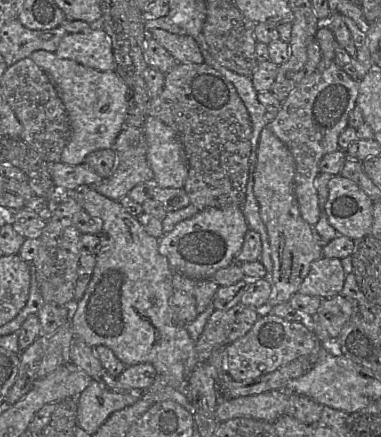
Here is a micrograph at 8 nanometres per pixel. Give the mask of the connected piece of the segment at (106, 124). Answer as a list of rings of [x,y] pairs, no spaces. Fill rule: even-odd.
[[[38,50],[29,58],[48,75],[70,119],[72,136],[62,151],[60,163],[81,165],[90,152],[112,149],[127,114],[129,89],[124,81],[114,72],[85,67],[53,52]]]

